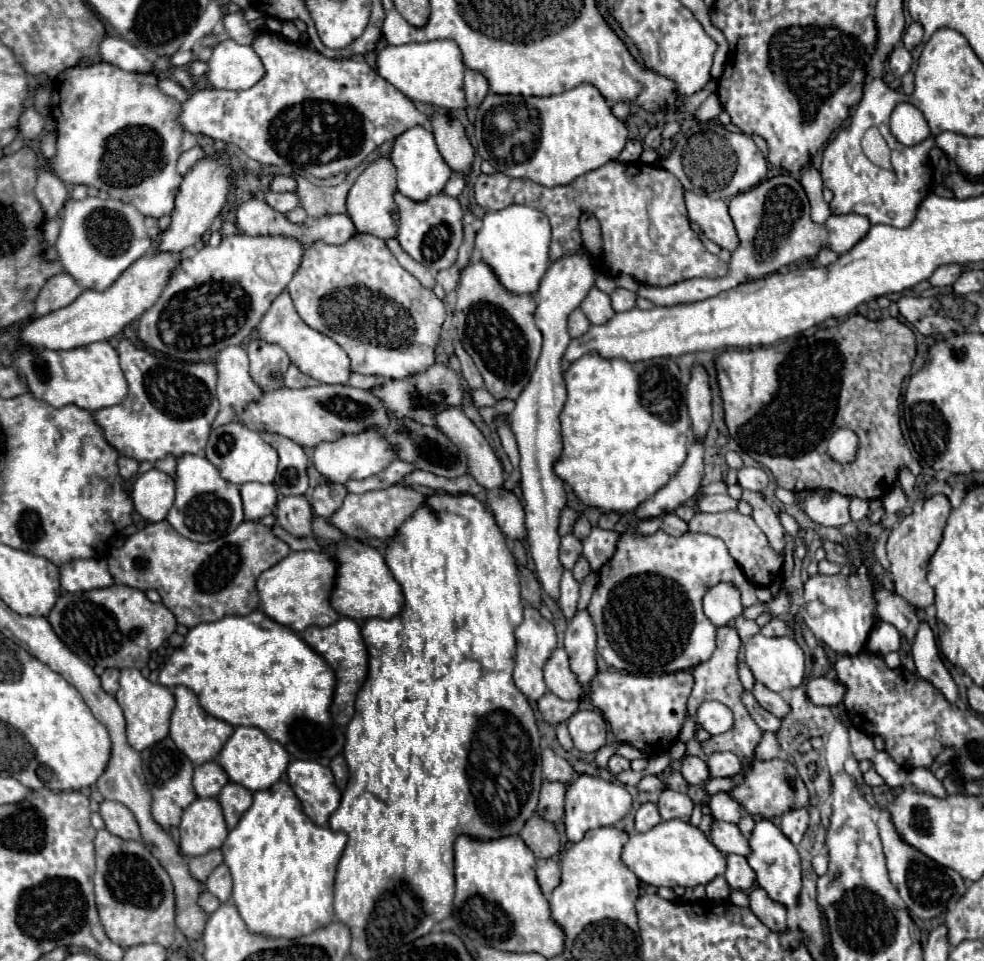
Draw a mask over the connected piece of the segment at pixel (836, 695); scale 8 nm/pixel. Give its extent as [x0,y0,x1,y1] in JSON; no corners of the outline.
[807,677,847,707]

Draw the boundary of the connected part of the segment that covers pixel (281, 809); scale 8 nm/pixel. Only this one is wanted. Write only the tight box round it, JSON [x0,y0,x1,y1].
[221,779,345,939]

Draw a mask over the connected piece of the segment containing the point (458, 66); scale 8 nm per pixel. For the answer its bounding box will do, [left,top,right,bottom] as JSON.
[375,41,465,109]

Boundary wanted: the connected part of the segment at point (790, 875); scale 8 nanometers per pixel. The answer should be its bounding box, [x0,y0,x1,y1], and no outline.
[747,819,801,907]

